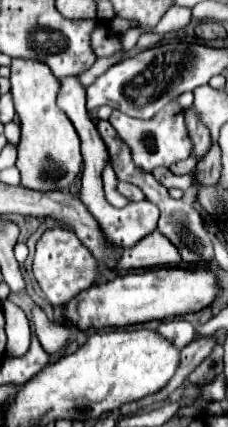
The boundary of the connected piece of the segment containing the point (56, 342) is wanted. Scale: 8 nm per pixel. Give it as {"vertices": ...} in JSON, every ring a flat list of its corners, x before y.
{"vertices":[[36,305,32,307,30,321,32,321,34,333,40,339,40,343,42,343,46,353,56,355,60,349,64,349,68,345,68,341,70,341,70,329,50,321,40,307,36,307]]}

